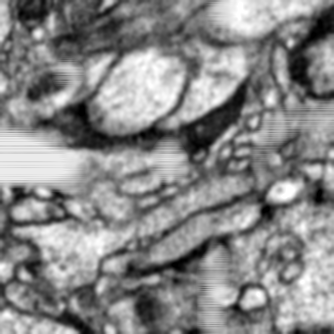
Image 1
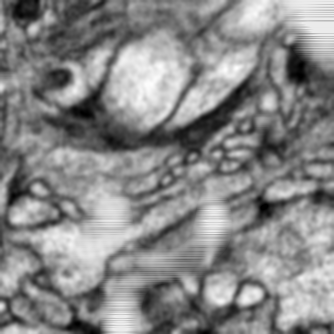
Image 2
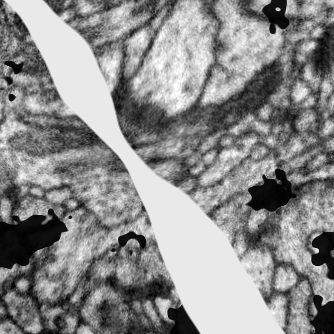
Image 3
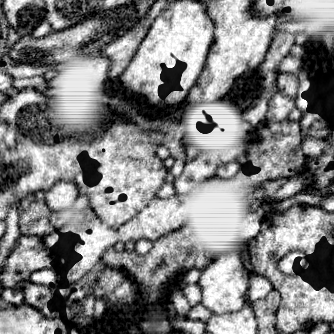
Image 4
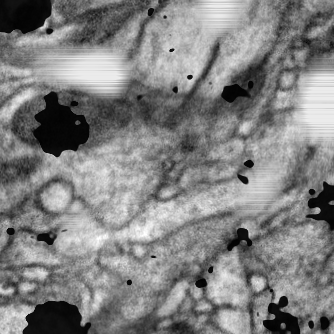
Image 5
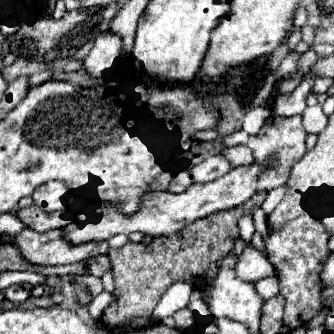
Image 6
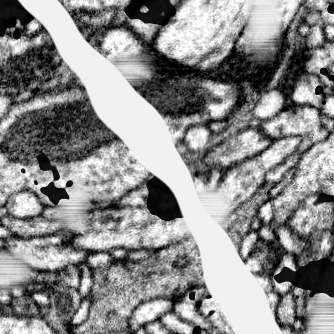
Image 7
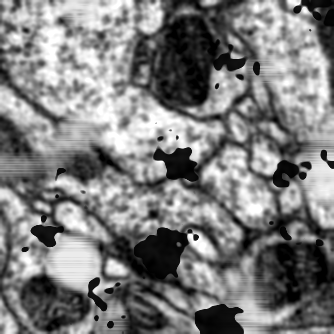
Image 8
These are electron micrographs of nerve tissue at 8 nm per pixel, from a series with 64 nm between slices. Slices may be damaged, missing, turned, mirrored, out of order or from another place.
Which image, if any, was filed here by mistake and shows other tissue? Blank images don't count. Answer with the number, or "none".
8

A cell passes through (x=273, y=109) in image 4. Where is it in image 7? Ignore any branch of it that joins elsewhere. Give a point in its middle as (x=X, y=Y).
(x=309, y=92)

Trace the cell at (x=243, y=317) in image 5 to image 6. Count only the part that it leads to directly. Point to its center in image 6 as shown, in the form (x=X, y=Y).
(x=233, y=333)

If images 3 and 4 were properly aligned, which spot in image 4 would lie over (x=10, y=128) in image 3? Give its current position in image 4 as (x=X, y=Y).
(x=20, y=107)

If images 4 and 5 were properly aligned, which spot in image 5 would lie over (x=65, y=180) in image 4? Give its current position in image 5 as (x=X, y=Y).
(x=61, y=182)

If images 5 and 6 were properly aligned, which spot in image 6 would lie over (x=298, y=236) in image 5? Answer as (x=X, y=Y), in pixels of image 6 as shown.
(x=299, y=230)

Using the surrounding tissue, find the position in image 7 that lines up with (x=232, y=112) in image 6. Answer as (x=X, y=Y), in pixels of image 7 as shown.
(x=243, y=101)

